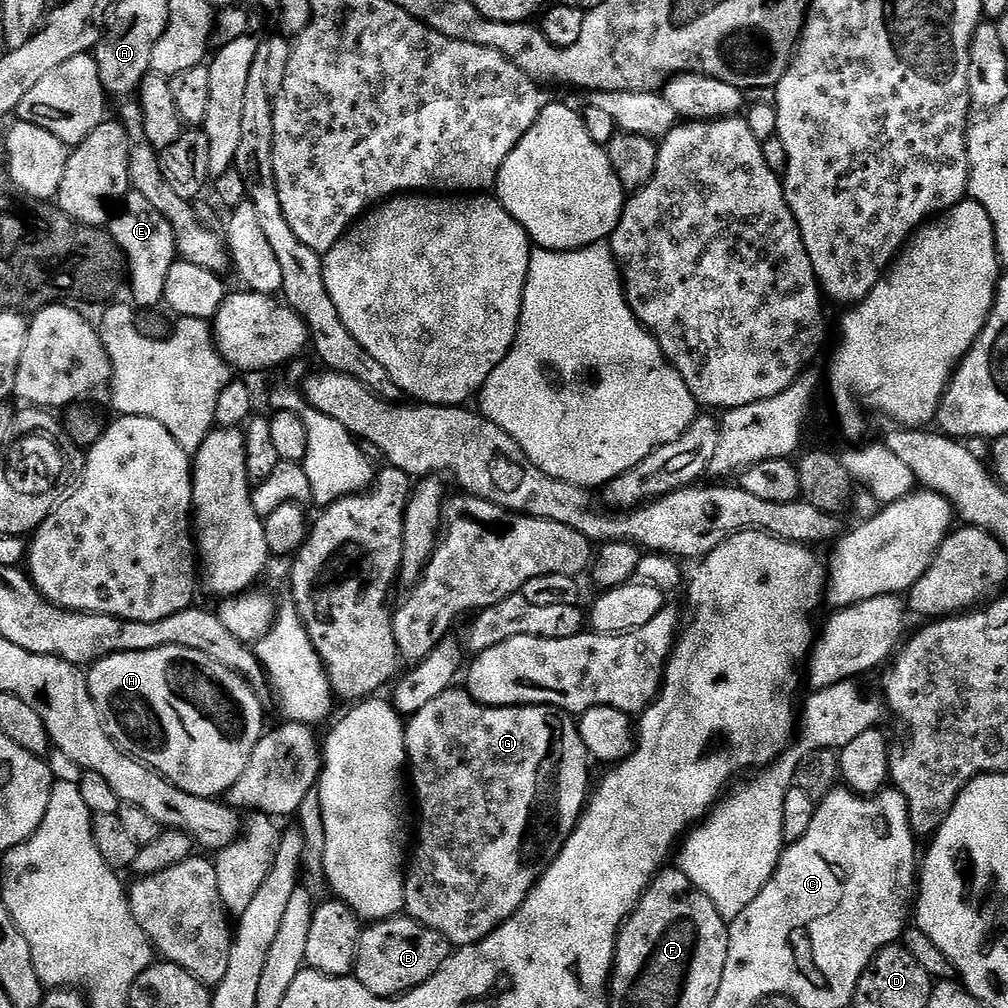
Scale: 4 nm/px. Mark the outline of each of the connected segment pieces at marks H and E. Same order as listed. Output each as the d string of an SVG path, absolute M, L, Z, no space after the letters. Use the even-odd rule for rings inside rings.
M162 646L145 652L119 652L113 656L107 656L104 660L96 661L87 669L86 681L88 694L100 715L100 722L104 725L109 738L123 752L147 764L153 772L157 772L159 776L163 776L165 780L169 780L174 786L178 786L178 790L182 790L186 794L209 798L223 797L228 789L234 786L234 782L238 782L238 778L242 778L242 770L246 770L246 762L250 762L250 754L254 754L254 746L258 746L261 736L266 731L264 710L260 706L259 698L256 697L259 695L252 685L234 670L214 662L214 658L202 654L200 650L190 650L186 646Z
M129 191L123 204L124 209L111 217L110 231L124 253L126 280L129 285L132 283L133 302L143 310L156 310L164 304L166 274L170 274L170 266L178 259L176 239L170 222L166 222L166 218L162 218L162 214L142 198L142 194Z

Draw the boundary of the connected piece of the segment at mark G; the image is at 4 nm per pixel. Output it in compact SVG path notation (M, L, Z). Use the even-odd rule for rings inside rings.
M449 690L438 694L438 698L434 698L434 702L426 702L426 706L422 706L422 710L418 710L407 721L404 737L406 738L406 750L408 751L408 763L406 765L407 771L410 773L410 792L416 795L416 808L420 811L420 845L416 849L411 849L410 863L406 868L406 875L404 877L404 912L408 919L418 921L422 926L426 926L430 930L434 930L438 934L442 934L442 938L446 938L449 945L463 946L465 944L477 944L480 940L484 940L500 925L507 922L507 920L514 915L522 906L522 902L532 892L532 887L539 882L544 871L551 866L552 859L556 857L556 853L562 850L566 837L569 836L576 829L577 822L580 821L580 816L584 812L584 806L588 803L588 797L590 795L590 784L588 788L588 764L590 765L590 757L586 746L582 742L580 737L580 730L577 721L573 719L567 712L561 712L559 708L549 708L546 704L525 704L523 706L517 706L515 708L492 708L489 704L480 704L469 696L467 691Z

